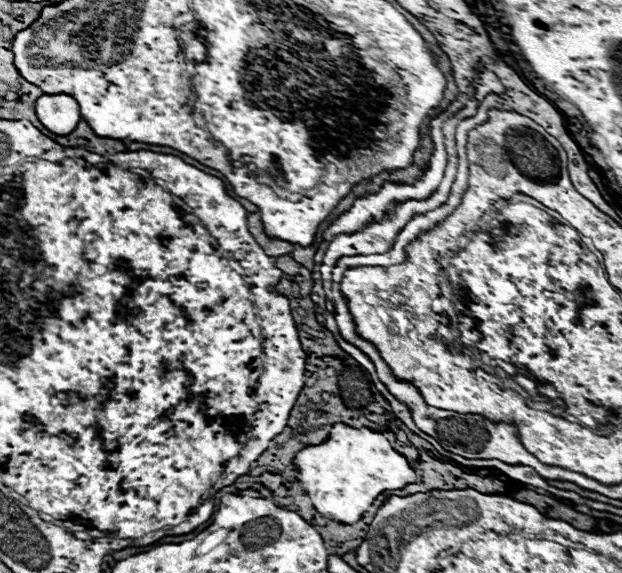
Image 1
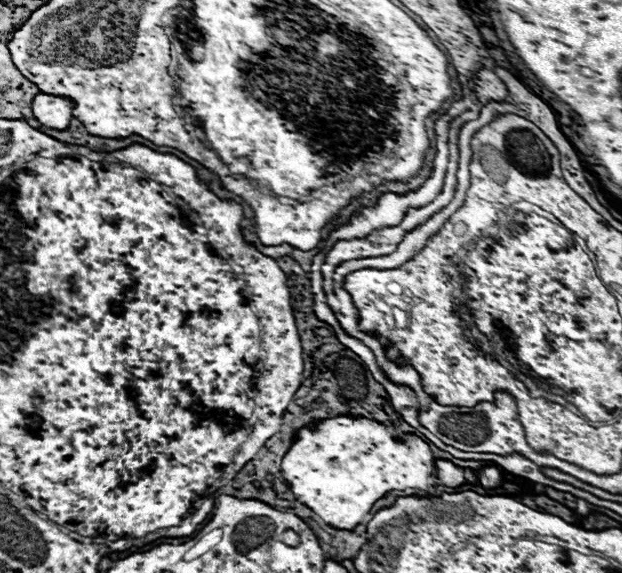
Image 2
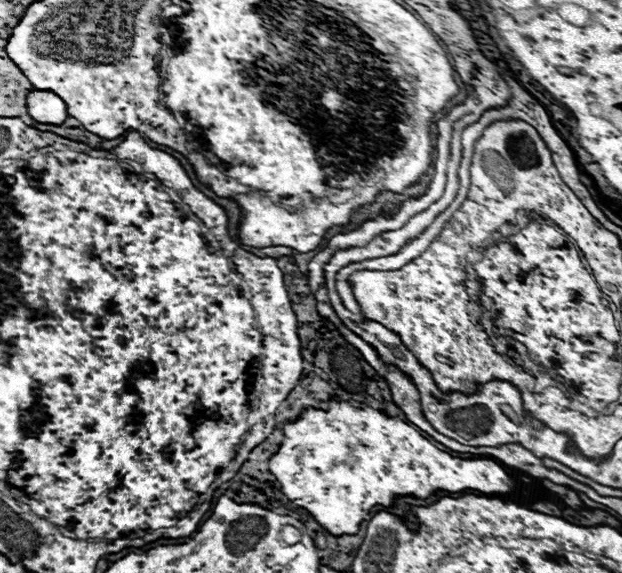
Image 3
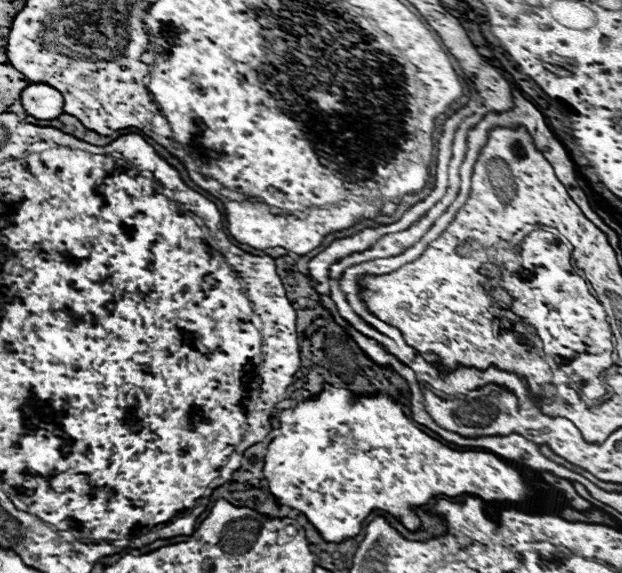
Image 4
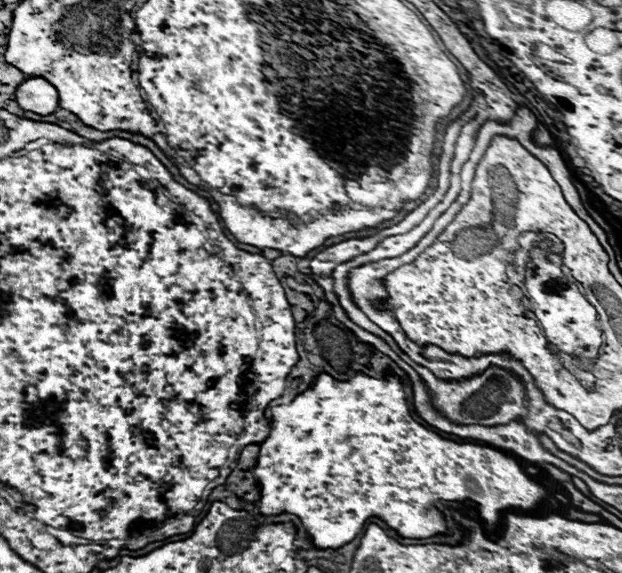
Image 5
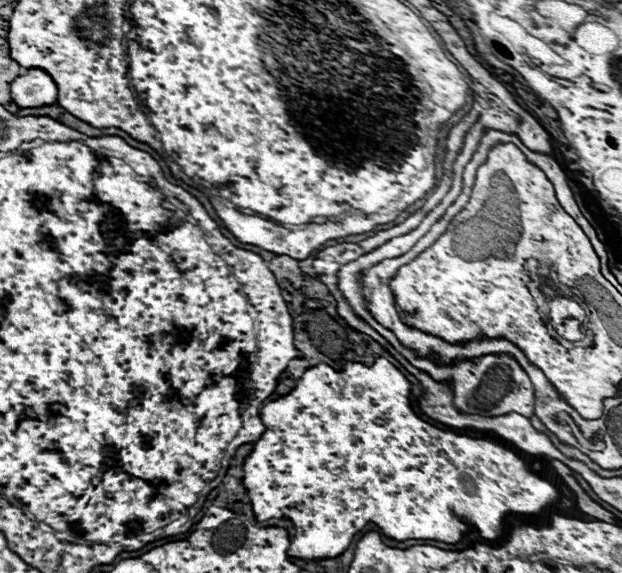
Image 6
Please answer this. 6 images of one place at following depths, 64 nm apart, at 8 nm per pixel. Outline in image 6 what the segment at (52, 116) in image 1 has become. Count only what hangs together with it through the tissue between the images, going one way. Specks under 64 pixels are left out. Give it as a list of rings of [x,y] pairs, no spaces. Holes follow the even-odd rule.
[[[30,68],[12,82],[10,94],[20,108],[34,108],[54,104],[58,88],[46,70]]]

